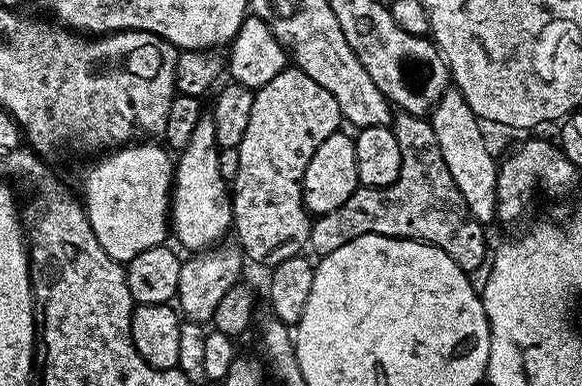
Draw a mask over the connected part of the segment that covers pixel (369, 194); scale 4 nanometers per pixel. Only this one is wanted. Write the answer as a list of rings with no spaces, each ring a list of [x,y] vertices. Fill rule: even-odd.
[[[398,113],[393,116],[392,130],[396,141],[400,141],[400,177],[387,187],[359,185],[340,209],[317,216],[310,225],[309,250],[314,250],[318,257],[336,253],[340,245],[365,235],[415,239],[444,249],[462,271],[474,273],[488,259],[486,235],[482,232],[485,230],[468,213],[468,205],[464,205],[464,197],[460,197],[460,189],[456,189],[456,181],[448,173],[448,165],[444,165],[444,153],[440,153],[429,118]]]

